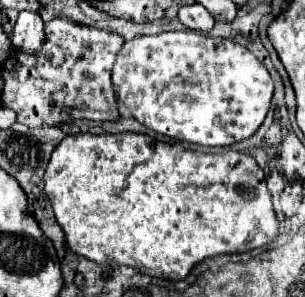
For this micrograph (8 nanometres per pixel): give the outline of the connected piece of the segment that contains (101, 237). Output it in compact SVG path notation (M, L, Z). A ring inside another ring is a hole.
M122 132L122 134L72 134L66 136L56 150L52 152L52 158L48 162L48 168L44 172L44 194L48 198L48 202L52 204L54 216L58 220L58 224L62 226L64 234L66 234L66 242L68 248L96 264L106 264L106 266L130 266L140 274L148 274L148 276L166 276L168 280L184 280L190 270L206 260L208 256L218 256L218 254L232 254L232 252L248 252L248 250L256 250L256 248L264 248L270 242L274 242L278 238L278 220L276 220L276 212L272 206L272 196L266 188L266 178L264 178L264 170L256 164L256 160L252 156L246 156L242 152L224 152L224 154L206 154L206 152L198 152L198 150L188 150L182 144L168 144L162 140L154 140L146 134L132 134L132 132Z

